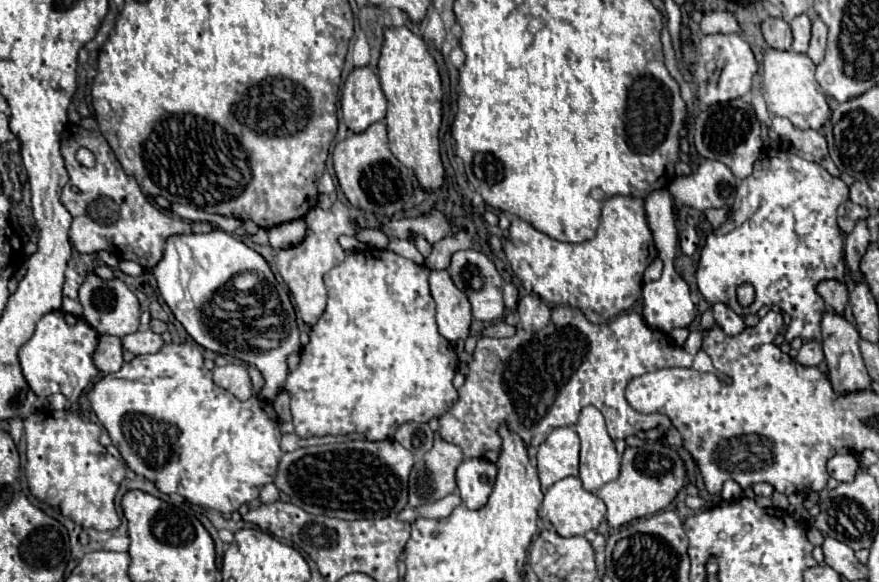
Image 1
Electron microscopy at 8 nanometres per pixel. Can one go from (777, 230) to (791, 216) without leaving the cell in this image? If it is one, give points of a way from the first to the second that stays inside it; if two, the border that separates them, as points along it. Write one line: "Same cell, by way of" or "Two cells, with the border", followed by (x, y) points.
Same cell, by way of (787, 228)

